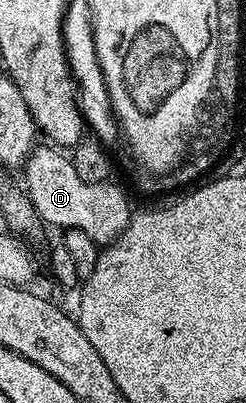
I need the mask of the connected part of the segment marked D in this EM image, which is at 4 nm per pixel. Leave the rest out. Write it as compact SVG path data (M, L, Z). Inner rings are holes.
M39 145L27 158L21 174L27 178L25 190L31 199L31 204L35 207L35 212L39 214L40 220L44 224L52 223L58 229L81 229L81 233L89 233L93 241L100 245L114 243L115 239L127 227L127 222L131 220L133 206L127 200L127 195L119 187L114 187L114 182L106 183L86 183L81 181L77 169L73 169L70 158L62 150L51 145Z

